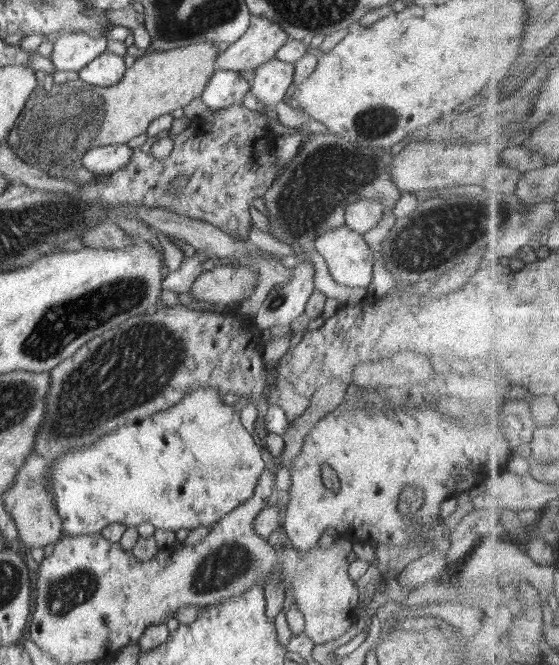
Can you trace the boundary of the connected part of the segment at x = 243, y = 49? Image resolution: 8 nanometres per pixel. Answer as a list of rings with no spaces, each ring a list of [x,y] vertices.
[[[251,15],[247,31],[217,56],[215,68],[239,72],[255,70],[274,59],[289,37],[279,24],[259,15]]]

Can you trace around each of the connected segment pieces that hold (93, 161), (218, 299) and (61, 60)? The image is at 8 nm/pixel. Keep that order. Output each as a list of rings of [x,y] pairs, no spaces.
[[[127,144],[94,147],[83,155],[82,165],[97,176],[106,176],[124,168],[133,152]]]
[[[234,264],[216,266],[194,280],[189,292],[199,301],[228,305],[242,302],[251,295],[257,283],[257,271]]]
[[[83,32],[60,34],[54,39],[53,51],[50,59],[56,67],[56,70],[80,71],[106,50],[107,42],[107,37],[94,38]]]

